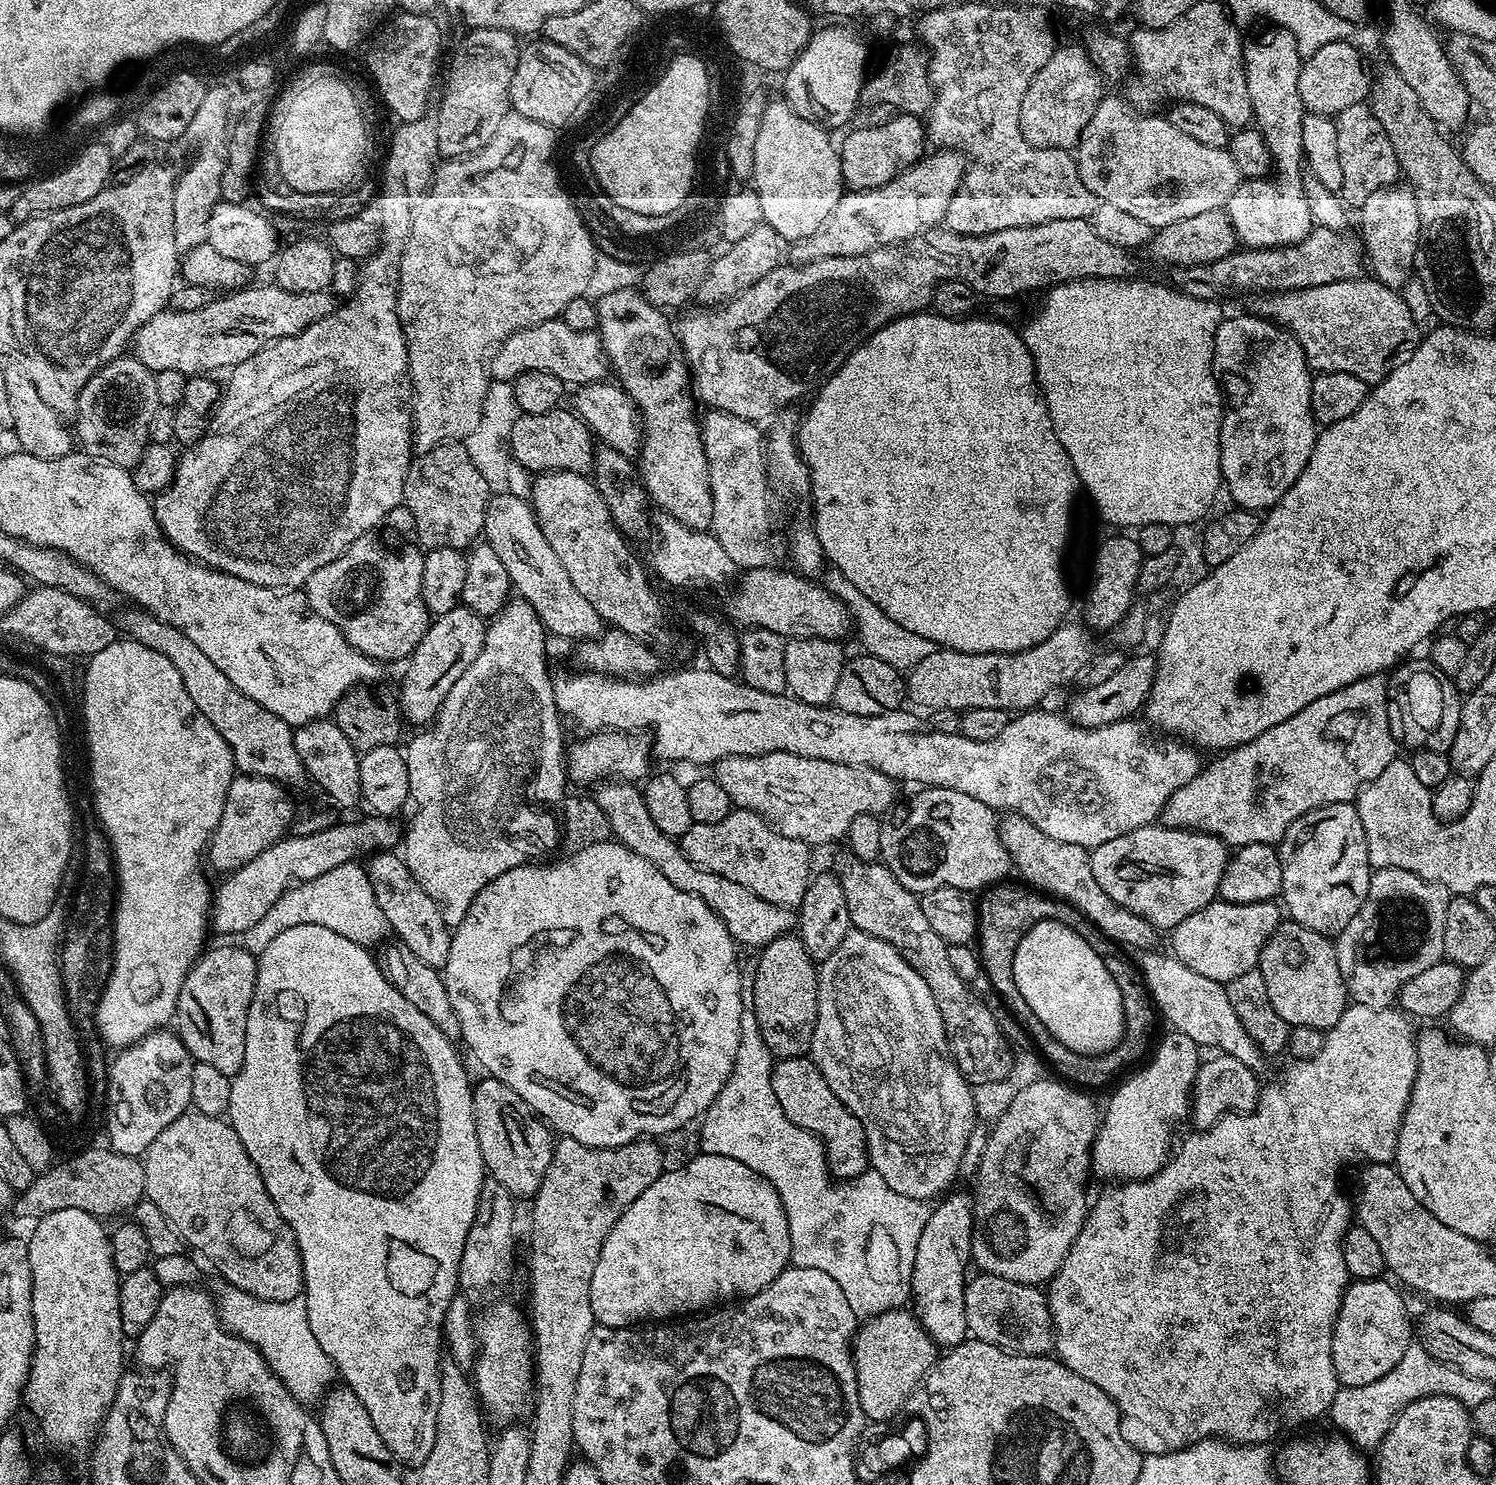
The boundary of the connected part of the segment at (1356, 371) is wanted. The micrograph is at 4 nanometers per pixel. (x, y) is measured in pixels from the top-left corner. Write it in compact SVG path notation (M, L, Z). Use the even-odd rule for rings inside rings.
M1375 278L1343 280L1302 290L1253 295L1250 312L1253 316L1261 316L1264 320L1271 320L1272 323L1288 329L1298 346L1302 346L1308 367L1313 373L1354 374L1354 378L1362 378L1365 384L1375 386L1385 380L1395 368L1402 366L1402 362L1409 360L1422 339L1422 331L1416 325L1407 302L1400 295L1397 289L1388 288Z

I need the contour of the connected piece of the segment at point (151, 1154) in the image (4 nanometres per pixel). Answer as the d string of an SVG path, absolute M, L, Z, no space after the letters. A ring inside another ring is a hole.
M189 1110L174 1122L170 1122L170 1126L166 1126L166 1130L162 1130L162 1134L158 1134L158 1138L154 1138L154 1142L148 1147L148 1151L144 1153L142 1161L145 1168L145 1197L150 1202L154 1202L154 1206L158 1206L158 1210L162 1210L162 1214L166 1214L166 1218L174 1226L174 1230L180 1235L181 1241L187 1247L189 1244L194 1251L201 1252L220 1271L221 1281L224 1284L232 1284L238 1290L246 1290L250 1294L270 1302L294 1300L303 1293L302 1254L298 1250L294 1230L290 1230L286 1218L282 1218L282 1214L278 1214L278 1206L274 1206L274 1202L262 1182L262 1178L258 1174L258 1166L252 1161L250 1154L246 1154L246 1146L242 1146L242 1138L238 1138L238 1134L233 1130L227 1119L213 1118L201 1112Z

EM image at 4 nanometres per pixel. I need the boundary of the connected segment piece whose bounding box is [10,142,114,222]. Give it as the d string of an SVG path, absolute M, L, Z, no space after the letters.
M91 142L68 162L65 168L52 172L49 176L33 179L20 188L18 198L11 210L11 217L17 222L32 219L41 212L53 212L54 210L66 210L70 206L78 206L82 202L90 202L94 194L98 194L103 188L109 187L112 179L112 161L114 157L103 142Z

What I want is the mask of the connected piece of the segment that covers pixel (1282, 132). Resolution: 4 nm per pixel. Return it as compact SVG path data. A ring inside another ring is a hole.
M1268 26L1265 29L1265 32L1257 34L1256 40L1244 44L1244 69L1246 86L1250 90L1254 124L1260 129L1270 150L1274 174L1263 180L1244 180L1228 200L1226 211L1236 231L1236 239L1244 248L1285 248L1302 242L1302 238L1309 236L1314 227L1302 179L1302 173L1306 168L1302 146L1302 122L1306 109L1302 102L1302 94L1298 94L1298 74L1302 57L1296 49L1294 38L1285 28Z

